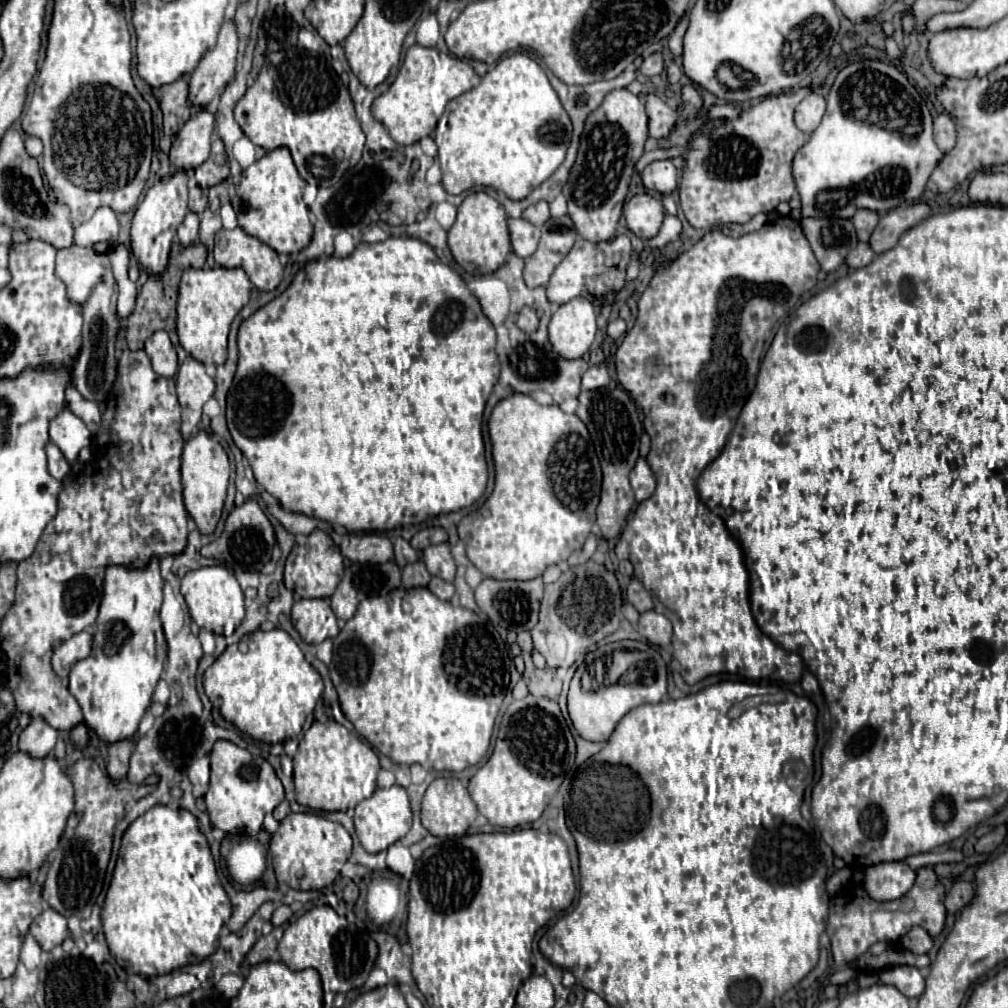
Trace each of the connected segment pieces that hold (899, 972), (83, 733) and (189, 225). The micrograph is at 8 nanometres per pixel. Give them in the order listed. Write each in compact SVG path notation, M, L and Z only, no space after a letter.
M897 965L891 969L885 969L881 975L881 981L885 985L893 985L897 987L905 997L921 997L923 989L925 989L925 979L919 973L919 969L909 967L909 965Z
M79 723L77 727L71 729L71 739L75 741L77 747L83 747L87 743L87 727L85 727L85 723Z
M195 211L187 213L185 221L177 229L177 237L179 237L181 245L197 243L197 237L199 237L199 215Z

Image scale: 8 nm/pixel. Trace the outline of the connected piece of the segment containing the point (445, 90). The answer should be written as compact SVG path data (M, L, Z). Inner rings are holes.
M411 45L405 53L403 65L401 65L395 81L391 83L391 87L373 101L373 107L371 107L373 117L389 129L391 137L397 143L401 143L401 145L417 143L419 139L427 137L435 129L439 117L445 111L445 105L451 99L455 99L461 93L471 89L473 75L475 75L475 71L471 65L467 65L447 53L441 53L439 49Z

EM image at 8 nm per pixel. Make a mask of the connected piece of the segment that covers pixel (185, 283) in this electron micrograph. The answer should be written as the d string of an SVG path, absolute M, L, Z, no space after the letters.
M187 269L179 285L177 335L181 347L203 365L223 365L227 359L228 335L235 315L249 303L251 281L243 269Z

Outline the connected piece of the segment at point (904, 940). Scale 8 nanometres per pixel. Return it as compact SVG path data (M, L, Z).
M923 927L911 929L911 933L907 933L907 937L901 937L899 943L905 949L911 949L913 953L919 953L919 955L929 953L929 949L933 947L933 939L931 939L931 935Z

